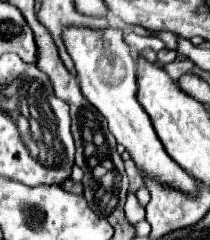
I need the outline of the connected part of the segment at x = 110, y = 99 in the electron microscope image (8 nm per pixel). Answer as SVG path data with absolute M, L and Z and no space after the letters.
M67 26L61 34L63 44L69 56L75 62L77 80L83 96L107 118L111 134L117 138L117 144L123 144L131 154L133 162L145 176L153 176L167 186L185 188L185 192L193 192L193 178L175 164L175 160L163 150L159 136L147 116L147 112L137 104L137 82L135 82L135 60L131 56L131 48L123 40L123 32L119 28L81 28Z

